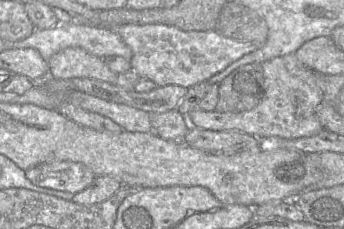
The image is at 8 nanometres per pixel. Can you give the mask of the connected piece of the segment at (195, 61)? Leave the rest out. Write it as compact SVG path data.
M153 23L143 25L124 24L106 28L110 28L116 32L131 48L131 68L134 69L141 78L149 79L160 87L166 85L179 85L188 89L196 84L208 81L215 74L223 71L231 63L261 47L250 42L239 42L224 37L215 30L183 31L175 26Z

